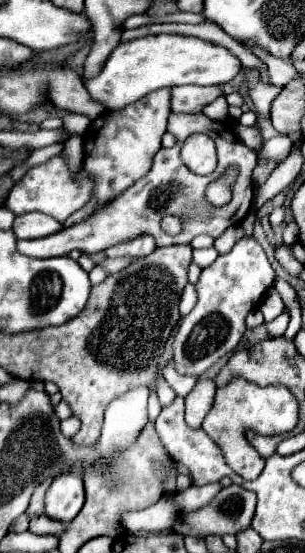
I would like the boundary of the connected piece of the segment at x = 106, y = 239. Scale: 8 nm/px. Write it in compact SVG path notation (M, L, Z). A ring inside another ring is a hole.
M171 114L167 130L177 136L177 144L169 150L161 148L155 154L151 170L147 174L147 182L143 182L143 178L141 178L139 182L129 186L123 194L119 194L119 198L113 198L111 202L99 206L91 216L87 216L85 220L81 220L69 228L61 228L59 232L45 236L45 238L17 240L17 250L25 256L31 256L31 258L67 256L71 250L81 250L85 254L97 254L97 252L103 252L103 250L115 246L117 242L123 242L127 238L135 238L135 236L145 234L145 232L155 238L157 246L189 244L197 234L209 234L209 236L217 238L229 226L241 224L243 218L249 214L251 204L253 204L253 190L255 188L253 188L251 174L253 174L253 168L257 164L257 154L251 148L247 148L233 134L229 124L209 120L205 114ZM195 132L209 134L217 144L219 164L217 164L217 170L209 176L193 174L189 168L185 168L185 164L181 162L181 156L179 156L181 146L187 140L187 136L195 134ZM231 166L237 168L237 178L233 184L233 198L225 206L213 206L205 198L205 190L211 182L221 178L225 174L225 170ZM167 214L173 214L173 216L183 220L183 230L177 236L171 236L171 234L163 232L163 228L161 228L161 218Z

